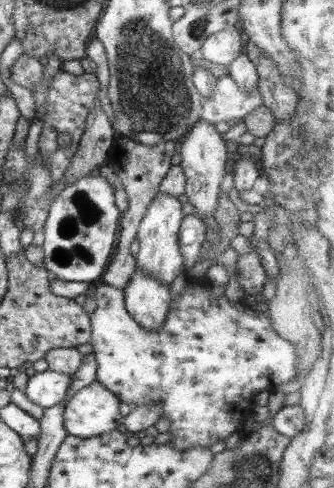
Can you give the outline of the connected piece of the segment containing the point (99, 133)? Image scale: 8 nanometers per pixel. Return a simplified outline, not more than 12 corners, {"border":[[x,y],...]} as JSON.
{"border":[[100,107],[86,120],[67,185],[106,165],[114,128]]}

